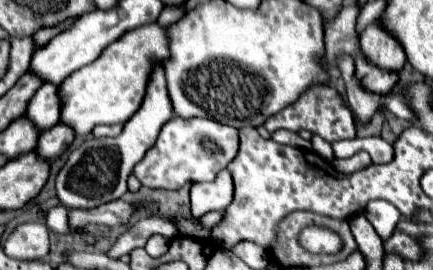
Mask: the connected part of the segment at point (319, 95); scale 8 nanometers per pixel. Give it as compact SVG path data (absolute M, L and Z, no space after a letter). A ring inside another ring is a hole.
M313 86L309 88L305 94L301 94L301 98L283 108L275 118L269 118L265 122L267 132L275 132L275 130L291 130L291 132L299 132L299 130L309 130L311 134L321 136L327 142L337 142L343 138L355 138L355 116L351 112L351 108L347 106L347 102L341 98L341 94L331 88L331 86Z

